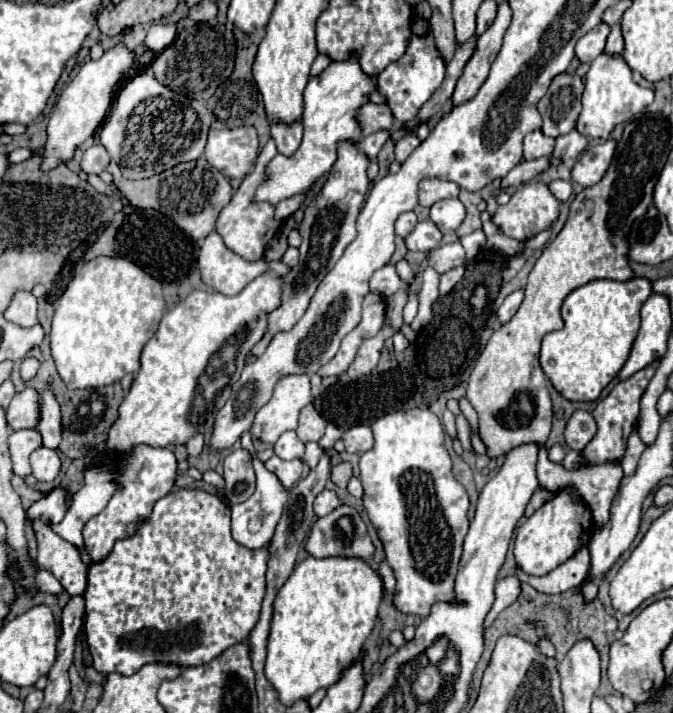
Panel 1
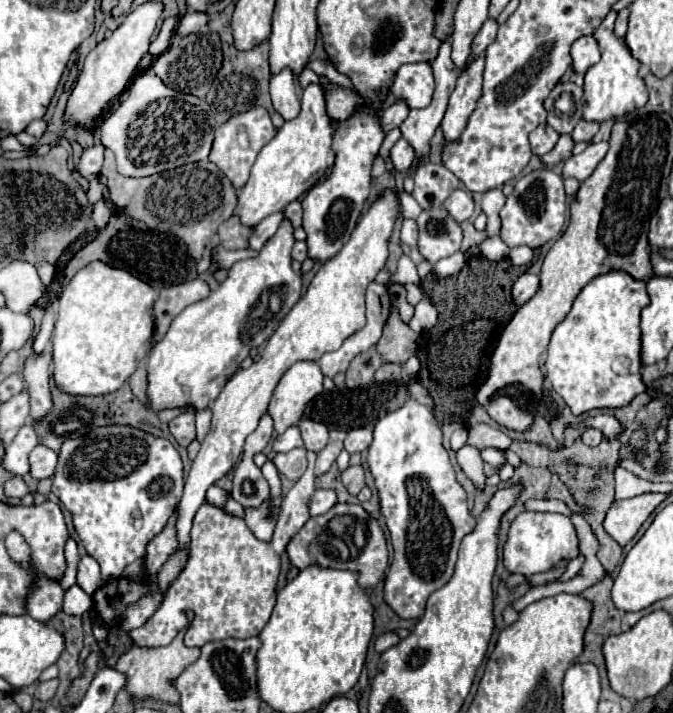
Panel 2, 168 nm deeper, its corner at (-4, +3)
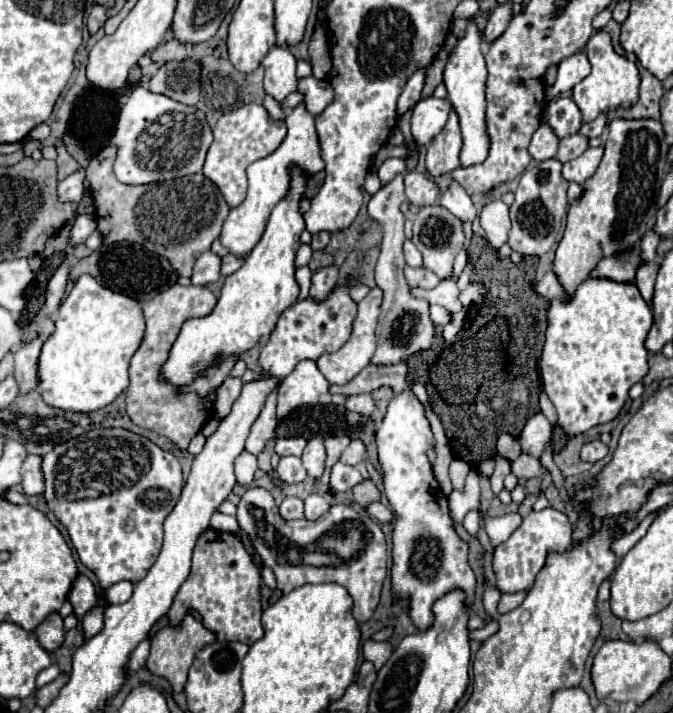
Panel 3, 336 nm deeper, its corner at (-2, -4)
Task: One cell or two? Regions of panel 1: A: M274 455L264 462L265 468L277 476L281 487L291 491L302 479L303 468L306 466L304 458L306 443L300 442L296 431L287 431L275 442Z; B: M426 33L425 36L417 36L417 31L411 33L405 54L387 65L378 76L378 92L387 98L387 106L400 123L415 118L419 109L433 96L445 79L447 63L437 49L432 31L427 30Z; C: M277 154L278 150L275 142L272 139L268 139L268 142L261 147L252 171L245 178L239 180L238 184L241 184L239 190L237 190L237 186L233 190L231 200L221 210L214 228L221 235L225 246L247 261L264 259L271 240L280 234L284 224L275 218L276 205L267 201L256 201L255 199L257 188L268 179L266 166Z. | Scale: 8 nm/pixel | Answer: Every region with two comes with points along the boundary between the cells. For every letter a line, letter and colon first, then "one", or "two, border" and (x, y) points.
A: two, border (274, 455), (276, 454), (287, 460), (301, 459)
B: one
C: one

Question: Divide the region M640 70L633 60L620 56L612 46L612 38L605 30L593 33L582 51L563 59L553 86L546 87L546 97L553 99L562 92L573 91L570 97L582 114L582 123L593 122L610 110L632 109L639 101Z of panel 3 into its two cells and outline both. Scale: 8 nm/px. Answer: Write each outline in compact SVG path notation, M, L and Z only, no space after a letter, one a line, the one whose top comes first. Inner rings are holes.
M605 30L593 33L583 50L591 63L590 74L572 88L574 100L582 114L582 123L593 122L610 110L632 109L639 101L640 70L633 60L620 56L612 46L612 38Z
M577 51L575 54L563 59L558 64L558 74L553 86L546 87L546 97L553 99L562 92L572 90L583 78L590 74L591 63L587 54Z

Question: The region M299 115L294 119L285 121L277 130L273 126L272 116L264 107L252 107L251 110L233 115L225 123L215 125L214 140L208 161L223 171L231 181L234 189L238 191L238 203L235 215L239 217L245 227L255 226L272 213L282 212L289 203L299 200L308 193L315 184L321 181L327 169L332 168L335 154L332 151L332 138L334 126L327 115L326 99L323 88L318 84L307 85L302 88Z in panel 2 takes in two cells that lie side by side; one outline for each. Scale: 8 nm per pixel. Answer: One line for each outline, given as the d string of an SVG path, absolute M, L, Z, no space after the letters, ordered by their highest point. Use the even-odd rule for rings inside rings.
M318 84L302 88L299 115L285 121L277 135L261 148L251 167L250 177L238 191L235 215L245 227L255 226L272 213L282 212L289 203L299 200L321 181L327 169L332 168L334 126L327 115L323 88Z
M252 107L251 110L233 115L225 123L215 125L214 140L208 161L223 171L237 191L244 187L250 177L251 167L264 145L267 145L278 130L273 126L272 116L264 107Z

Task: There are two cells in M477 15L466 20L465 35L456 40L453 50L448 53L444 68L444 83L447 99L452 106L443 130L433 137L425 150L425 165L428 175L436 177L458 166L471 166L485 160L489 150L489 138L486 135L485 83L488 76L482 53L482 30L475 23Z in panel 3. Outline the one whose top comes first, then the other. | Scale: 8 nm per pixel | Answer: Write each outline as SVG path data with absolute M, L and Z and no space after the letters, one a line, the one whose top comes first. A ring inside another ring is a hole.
M477 15L466 20L465 35L456 40L453 50L448 53L444 68L444 83L447 99L458 114L463 146L460 152L460 166L471 166L485 160L489 150L489 138L486 135L485 83L488 76L482 53L482 30L475 23Z
M451 109L447 123L443 130L433 137L425 150L425 165L428 175L436 177L460 166L460 152L463 146L463 137L459 118L455 109Z

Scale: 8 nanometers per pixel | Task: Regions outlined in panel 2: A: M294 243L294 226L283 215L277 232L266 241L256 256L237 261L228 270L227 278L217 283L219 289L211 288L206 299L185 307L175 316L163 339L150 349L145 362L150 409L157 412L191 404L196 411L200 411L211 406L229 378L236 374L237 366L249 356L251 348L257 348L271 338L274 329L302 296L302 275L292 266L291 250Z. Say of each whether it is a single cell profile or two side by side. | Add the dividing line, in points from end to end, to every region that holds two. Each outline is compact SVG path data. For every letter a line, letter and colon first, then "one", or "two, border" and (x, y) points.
A: one

